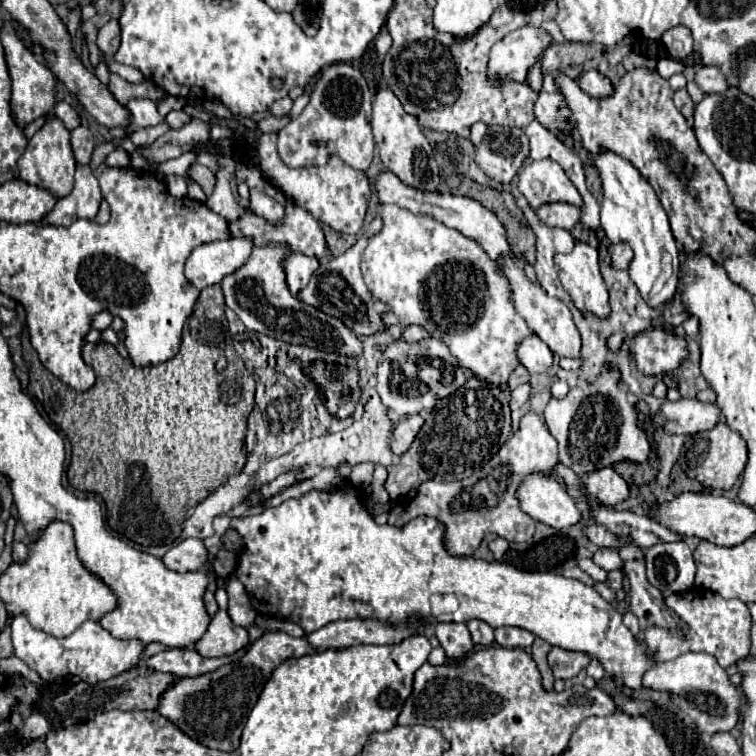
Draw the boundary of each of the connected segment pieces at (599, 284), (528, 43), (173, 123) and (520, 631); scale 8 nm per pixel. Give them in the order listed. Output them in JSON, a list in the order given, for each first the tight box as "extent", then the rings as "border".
[{"extent":[554,240,610,316],"border":[[[576,240],[572,252],[554,256],[554,264],[562,286],[580,310],[590,310],[596,316],[610,314],[608,290],[600,276],[596,248]]]},{"extent":[490,26,552,80],"border":[[[522,26],[506,34],[490,50],[490,72],[496,78],[526,80],[530,66],[552,44],[552,36],[544,28]]]},{"extent":[164,110,190,128],"border":[[[182,110],[182,112],[168,112],[166,114],[166,118],[164,118],[164,122],[170,126],[170,128],[180,128],[180,126],[184,126],[186,122],[190,122],[190,116]]]},{"extent":[496,628,534,648],"border":[[[496,628],[496,642],[504,648],[528,648],[534,642],[534,634],[524,628]]]}]

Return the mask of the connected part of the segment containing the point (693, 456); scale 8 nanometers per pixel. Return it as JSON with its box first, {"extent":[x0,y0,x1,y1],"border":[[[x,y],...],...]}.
{"extent":[680,422,748,490],"border":[[[718,422],[712,428],[712,432],[706,430],[706,432],[690,436],[684,442],[682,452],[680,452],[680,466],[686,472],[686,476],[702,482],[708,488],[716,488],[716,490],[732,488],[744,470],[746,460],[748,460],[746,442],[726,422]]]}

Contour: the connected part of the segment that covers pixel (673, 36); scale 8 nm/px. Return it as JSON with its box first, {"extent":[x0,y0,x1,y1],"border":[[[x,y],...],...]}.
{"extent":[662,26,692,60],"border":[[[674,26],[666,30],[662,42],[674,60],[684,60],[688,54],[692,54],[692,34],[684,26]]]}

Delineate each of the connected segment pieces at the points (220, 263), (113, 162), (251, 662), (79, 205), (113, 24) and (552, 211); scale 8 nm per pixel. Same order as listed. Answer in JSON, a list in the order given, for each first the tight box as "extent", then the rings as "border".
[{"extent":[186,236,254,288],"border":[[[250,236],[226,238],[198,246],[186,260],[186,278],[198,288],[222,282],[224,276],[246,264],[254,242]]]},{"extent":[105,149,130,167],"border":[[[116,149],[108,155],[105,164],[112,167],[126,167],[130,165],[130,155],[124,149]]]},{"extent":[156,632,312,752],"border":[[[264,632],[238,660],[228,662],[214,672],[176,680],[162,692],[156,712],[176,724],[192,740],[208,748],[234,752],[240,746],[240,734],[246,720],[274,668],[288,658],[302,658],[310,652],[312,648],[306,638],[292,638],[286,632]]]},{"extent":[36,166,102,226],"border":[[[88,166],[76,168],[76,182],[70,196],[58,200],[54,208],[36,222],[38,226],[70,226],[76,218],[94,218],[102,194],[96,176]]]},{"extent":[96,18,120,58],"border":[[[112,18],[110,22],[106,22],[100,32],[98,32],[98,40],[96,40],[100,52],[106,58],[112,58],[120,46],[120,24],[116,18]]]},{"extent":[536,204,580,230],"border":[[[544,204],[536,210],[538,218],[542,224],[546,226],[558,226],[558,228],[566,228],[572,230],[572,226],[578,222],[580,218],[580,210],[576,206],[568,206],[568,204]]]}]

